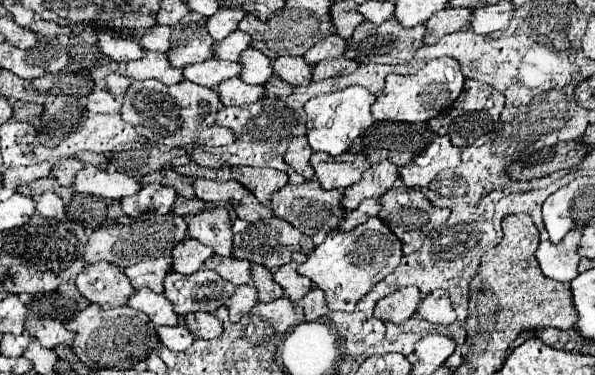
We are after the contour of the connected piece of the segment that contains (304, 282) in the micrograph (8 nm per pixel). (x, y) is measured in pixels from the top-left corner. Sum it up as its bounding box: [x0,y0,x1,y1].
[273,253,311,301]

